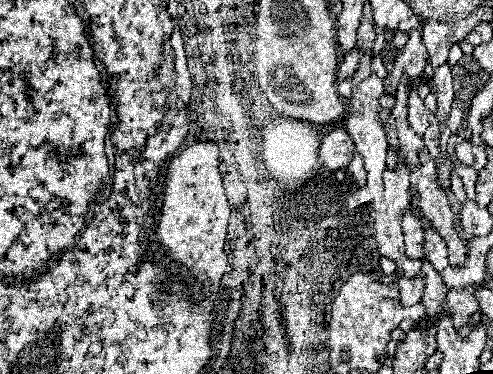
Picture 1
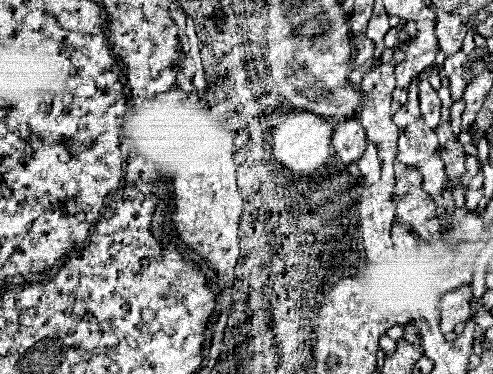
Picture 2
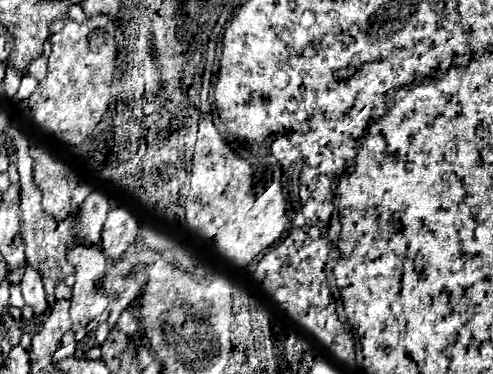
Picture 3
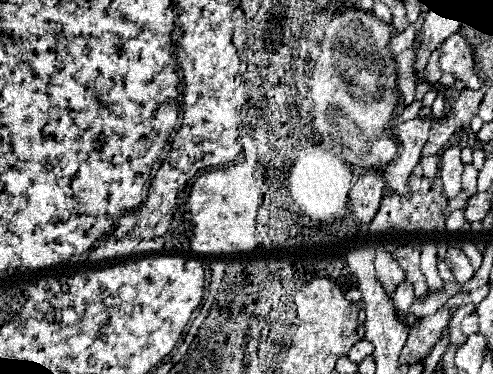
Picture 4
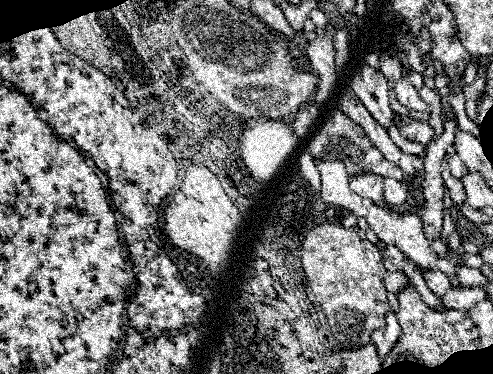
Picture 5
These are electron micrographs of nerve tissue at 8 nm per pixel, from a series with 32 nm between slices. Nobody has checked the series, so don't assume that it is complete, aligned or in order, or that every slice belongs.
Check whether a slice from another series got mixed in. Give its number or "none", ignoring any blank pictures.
none

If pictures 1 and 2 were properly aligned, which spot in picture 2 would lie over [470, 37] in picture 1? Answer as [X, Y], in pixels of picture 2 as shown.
[482, 30]

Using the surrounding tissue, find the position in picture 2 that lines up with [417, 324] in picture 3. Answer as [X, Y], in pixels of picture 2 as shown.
[48, 50]

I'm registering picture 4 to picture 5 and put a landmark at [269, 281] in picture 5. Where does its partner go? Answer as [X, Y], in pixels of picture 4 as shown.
[262, 322]

